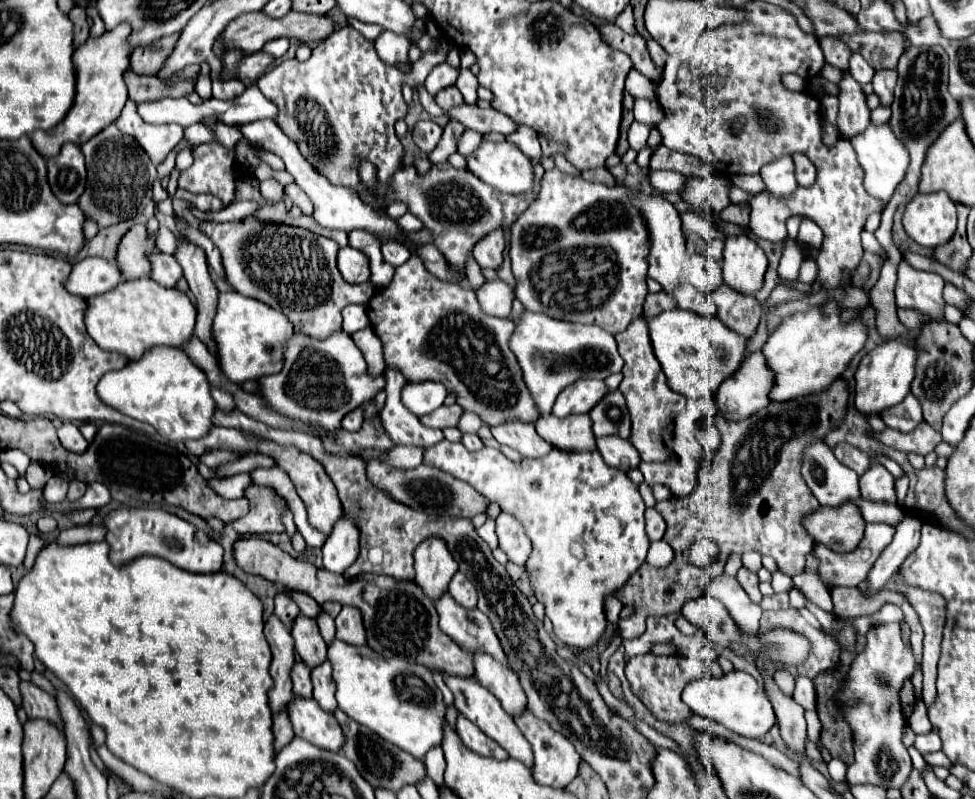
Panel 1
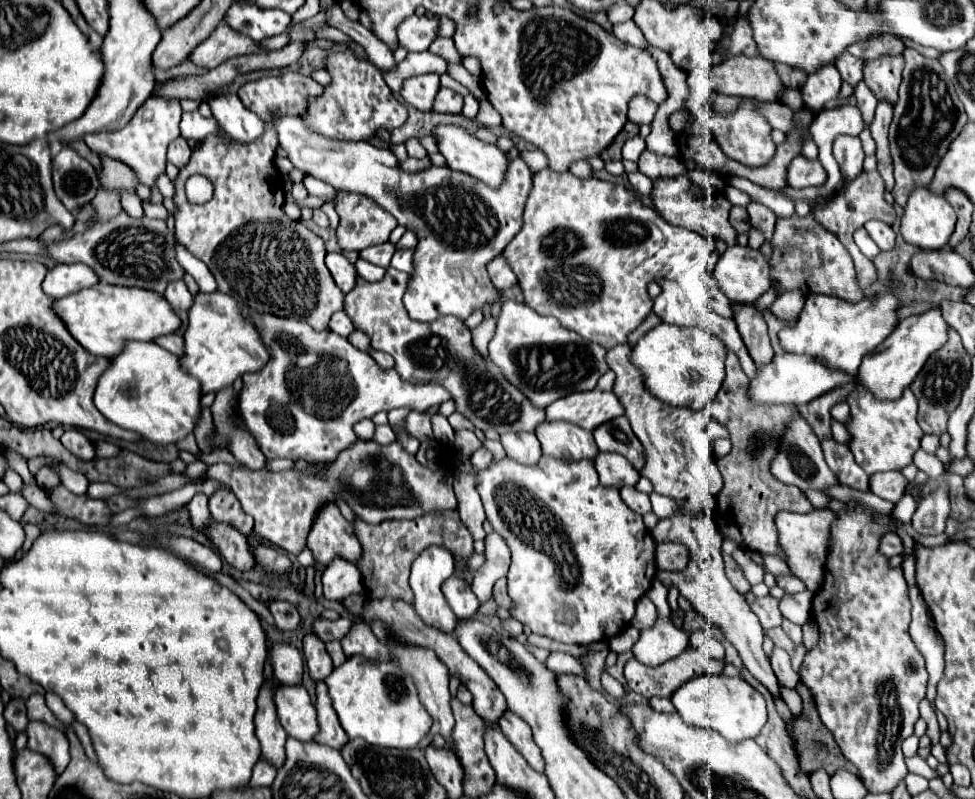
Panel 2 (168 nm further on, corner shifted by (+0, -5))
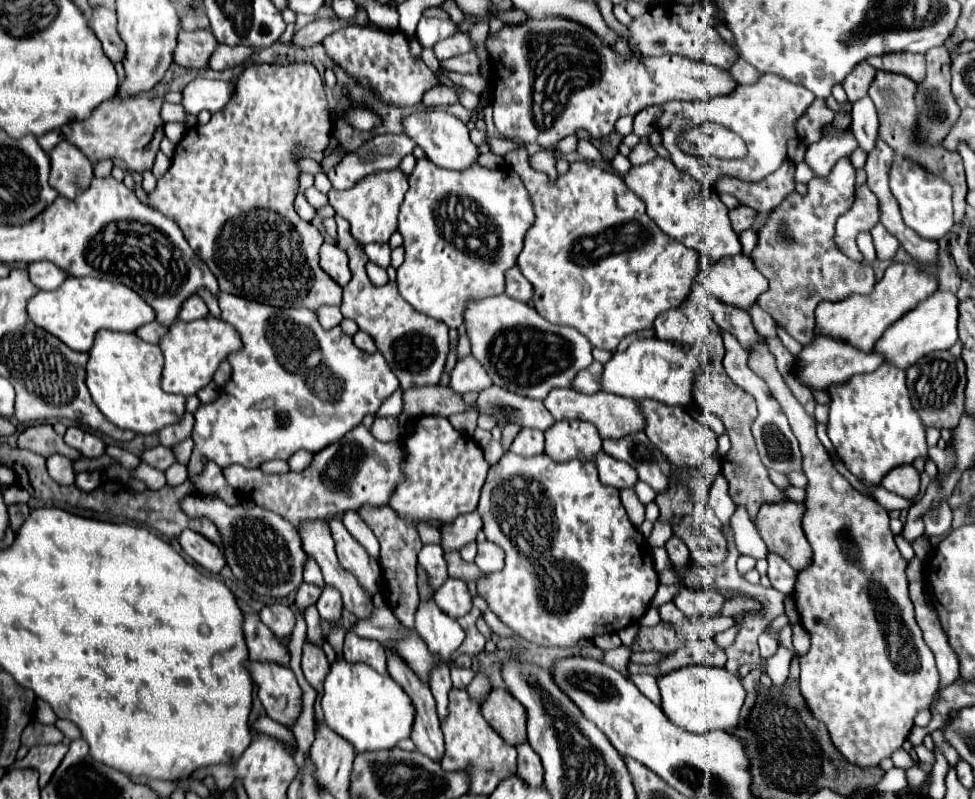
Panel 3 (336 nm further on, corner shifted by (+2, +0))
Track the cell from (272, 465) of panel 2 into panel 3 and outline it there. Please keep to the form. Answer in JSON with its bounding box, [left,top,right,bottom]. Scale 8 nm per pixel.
[288,450,312,472]

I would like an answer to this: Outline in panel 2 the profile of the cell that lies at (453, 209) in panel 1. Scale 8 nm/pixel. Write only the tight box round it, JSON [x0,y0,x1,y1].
[271,116,533,322]

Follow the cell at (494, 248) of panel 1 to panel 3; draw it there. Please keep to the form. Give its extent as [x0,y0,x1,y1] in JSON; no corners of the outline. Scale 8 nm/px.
[505,267,533,303]

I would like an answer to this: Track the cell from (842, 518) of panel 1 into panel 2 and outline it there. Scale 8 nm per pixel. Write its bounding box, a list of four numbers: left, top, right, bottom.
[775,510,837,592]

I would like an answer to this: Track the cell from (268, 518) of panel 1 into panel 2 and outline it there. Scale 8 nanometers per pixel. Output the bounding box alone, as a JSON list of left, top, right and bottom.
[207,440,457,554]

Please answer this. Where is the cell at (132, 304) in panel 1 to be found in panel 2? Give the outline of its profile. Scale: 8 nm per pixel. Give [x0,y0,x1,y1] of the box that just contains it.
[55,282,181,358]

